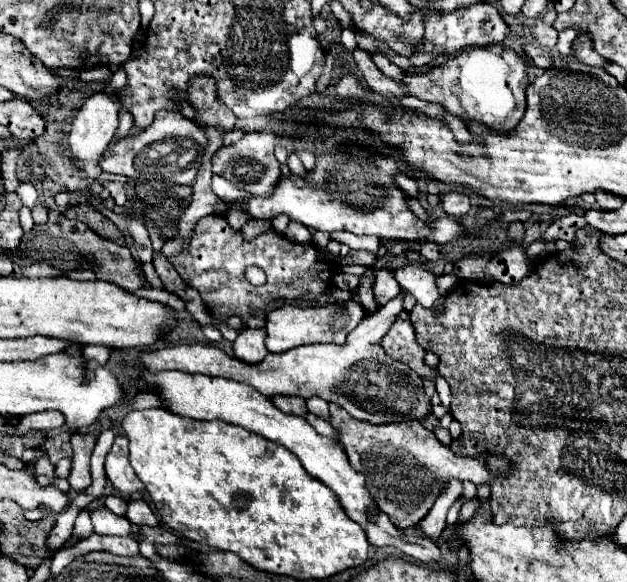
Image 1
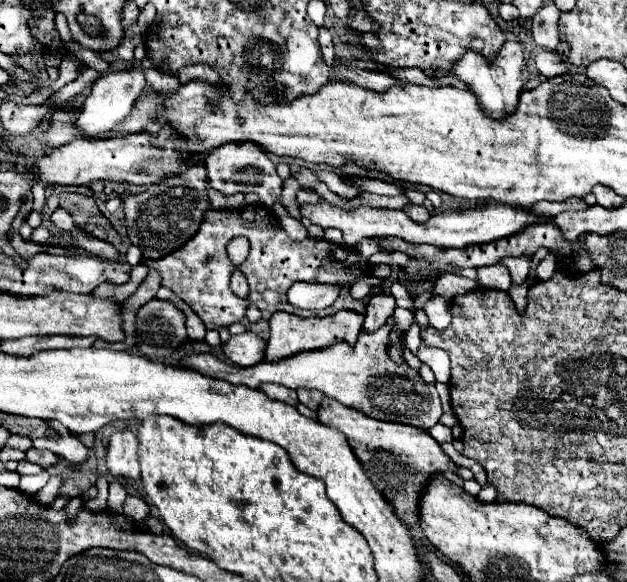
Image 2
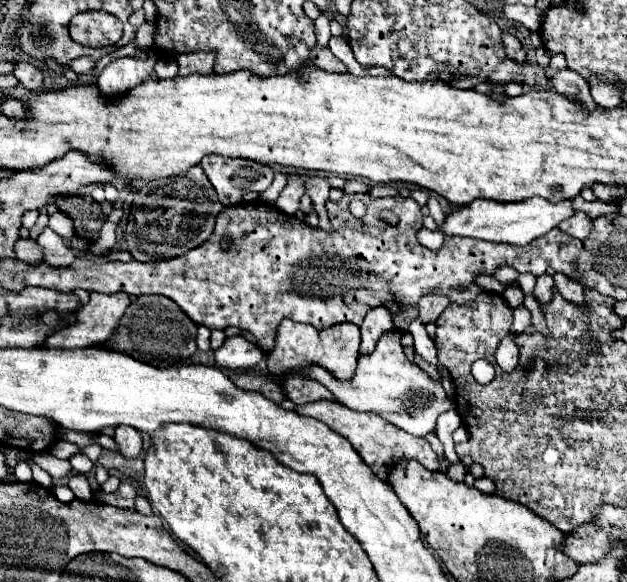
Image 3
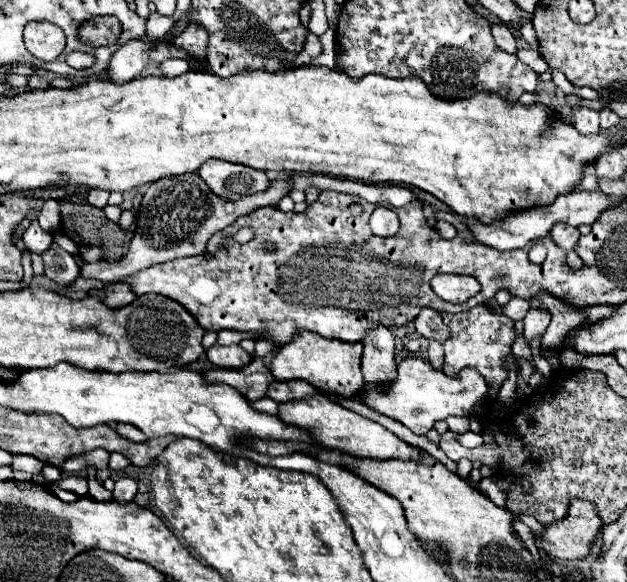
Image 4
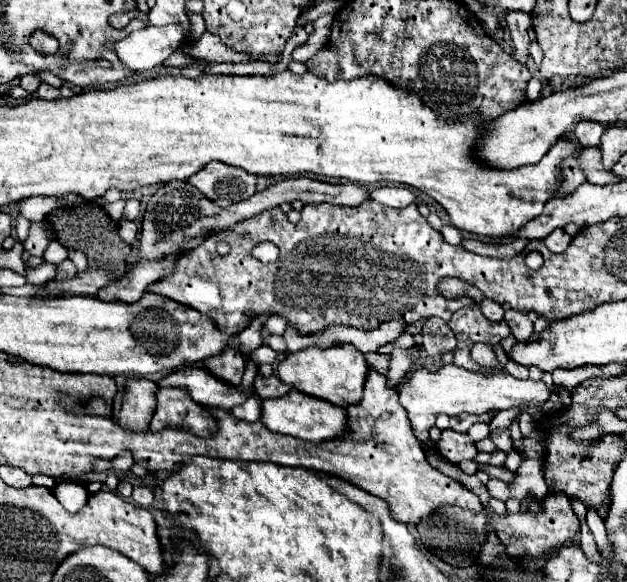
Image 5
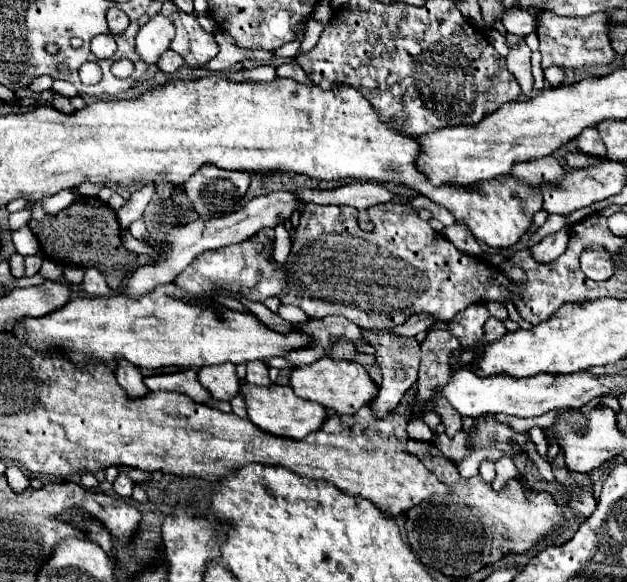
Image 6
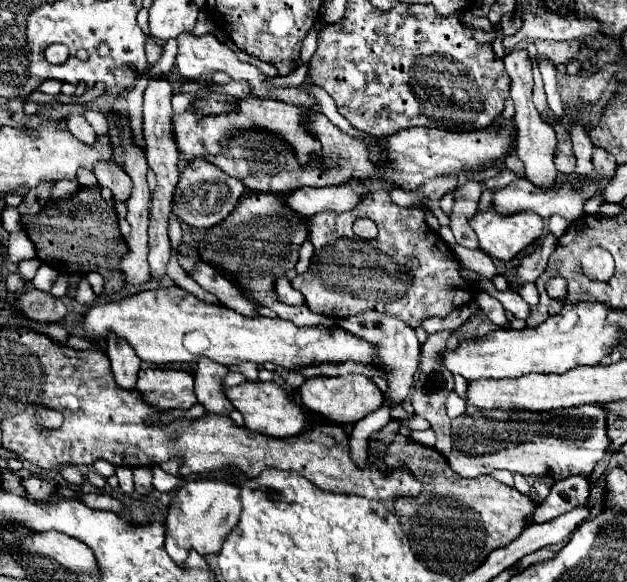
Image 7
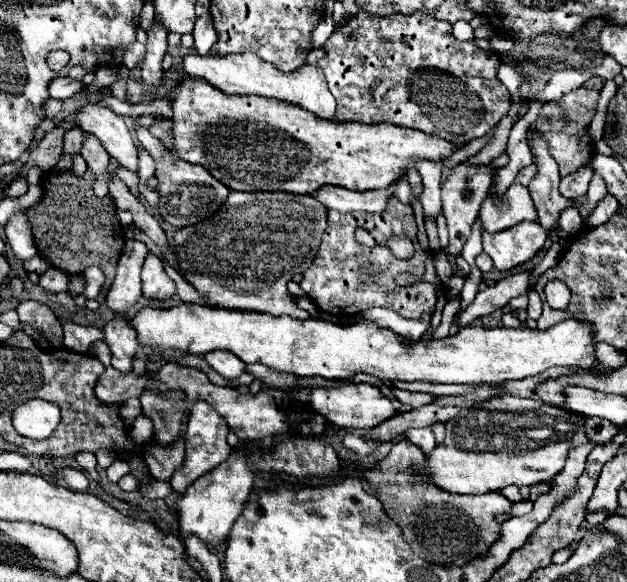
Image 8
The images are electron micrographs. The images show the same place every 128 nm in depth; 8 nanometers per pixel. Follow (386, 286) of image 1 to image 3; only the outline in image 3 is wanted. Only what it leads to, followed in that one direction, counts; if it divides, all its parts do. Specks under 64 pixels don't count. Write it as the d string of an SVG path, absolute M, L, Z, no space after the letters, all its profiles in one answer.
M376 306L372 308L362 326L360 326L360 332L362 332L362 344L360 344L360 354L368 354L372 352L372 348L376 346L376 340L378 336L382 336L386 330L392 330L394 328L394 322L392 322L392 314L386 306Z

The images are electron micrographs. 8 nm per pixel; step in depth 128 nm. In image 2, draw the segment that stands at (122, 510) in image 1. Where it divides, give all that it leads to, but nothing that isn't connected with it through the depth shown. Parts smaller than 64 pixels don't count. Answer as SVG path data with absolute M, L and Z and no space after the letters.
M112 482L110 484L110 496L108 496L108 508L114 512L122 512L124 500L126 500L124 486L120 482Z

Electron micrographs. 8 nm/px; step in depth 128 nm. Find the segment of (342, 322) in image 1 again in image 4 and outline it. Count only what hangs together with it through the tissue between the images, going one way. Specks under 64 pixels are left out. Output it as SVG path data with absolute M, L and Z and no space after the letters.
M300 330L288 344L284 344L274 354L270 372L276 380L308 380L310 384L324 392L350 398L356 396L364 384L360 372L360 356L362 342L344 342L338 338L324 338L320 334Z

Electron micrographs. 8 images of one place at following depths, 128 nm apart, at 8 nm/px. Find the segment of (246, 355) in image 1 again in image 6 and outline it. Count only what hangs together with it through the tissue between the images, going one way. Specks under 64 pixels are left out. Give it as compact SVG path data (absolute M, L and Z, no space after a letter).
M220 364L220 366L204 366L198 372L198 380L204 388L210 390L214 400L232 400L240 390L240 380L236 376L236 364Z

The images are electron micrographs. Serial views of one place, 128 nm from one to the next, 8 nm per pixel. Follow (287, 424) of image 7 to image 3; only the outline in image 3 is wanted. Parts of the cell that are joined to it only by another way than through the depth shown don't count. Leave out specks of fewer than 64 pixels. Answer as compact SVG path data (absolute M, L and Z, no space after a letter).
M318 400L318 402L312 402L312 404L304 404L304 406L298 406L296 412L302 414L302 416L316 418L316 420L328 424L330 428L334 428L334 432L348 438L350 444L354 446L354 450L362 456L362 460L370 466L370 470L382 482L388 482L388 474L390 474L392 466L396 462L402 462L402 460L418 460L428 470L440 470L438 456L424 438L412 436L412 434L392 426L390 422L382 420L380 416L366 414L366 412L356 412L356 410L344 406L344 404L336 402L336 400Z

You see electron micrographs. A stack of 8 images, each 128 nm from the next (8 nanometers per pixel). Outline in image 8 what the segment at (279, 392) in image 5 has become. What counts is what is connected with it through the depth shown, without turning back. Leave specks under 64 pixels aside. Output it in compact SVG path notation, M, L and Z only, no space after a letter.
M218 350L218 352L208 352L208 356L204 356L206 362L224 378L232 380L232 378L238 378L240 374L244 374L244 362L238 360L232 352L224 352L224 350Z

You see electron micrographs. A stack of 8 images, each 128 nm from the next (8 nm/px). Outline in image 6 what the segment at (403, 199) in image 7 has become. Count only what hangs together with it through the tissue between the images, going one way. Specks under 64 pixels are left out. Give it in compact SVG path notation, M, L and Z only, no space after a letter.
M354 182L334 190L316 190L316 188L298 188L292 192L300 202L314 202L314 204L336 204L336 206L354 206L360 212L374 204L390 202L392 192L386 190L382 184L374 182Z

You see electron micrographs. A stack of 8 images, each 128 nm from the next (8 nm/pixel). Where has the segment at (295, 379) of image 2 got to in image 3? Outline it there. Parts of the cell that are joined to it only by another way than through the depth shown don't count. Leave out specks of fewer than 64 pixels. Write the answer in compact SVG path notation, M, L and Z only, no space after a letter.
M392 328L392 332L384 332L374 348L372 354L364 354L358 358L358 368L350 380L338 380L332 376L326 368L312 364L312 366L302 366L296 372L286 372L282 376L272 378L274 382L284 382L288 376L306 376L322 386L326 386L340 404L358 410L358 412L374 412L386 422L414 434L414 436L426 436L428 432L434 432L436 420L442 412L450 410L454 406L454 398L450 398L442 384L436 384L426 372L422 372L414 362L410 362L404 356L404 350L400 346L400 338L404 332L398 328Z

